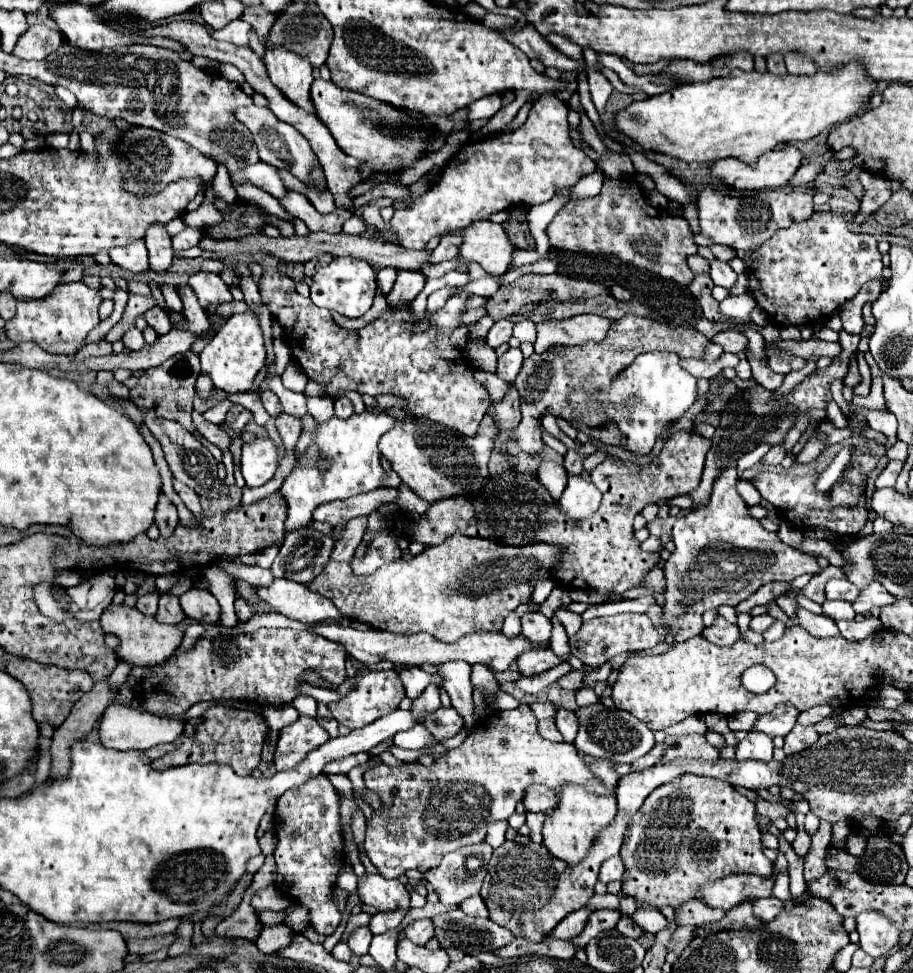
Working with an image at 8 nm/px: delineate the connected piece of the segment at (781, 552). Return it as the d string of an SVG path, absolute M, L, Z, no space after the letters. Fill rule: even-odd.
M736 466L722 470L714 482L710 500L704 506L690 510L686 516L680 516L674 524L672 540L676 550L664 564L666 602L662 620L676 642L702 634L702 614L706 610L716 610L722 604L736 606L766 582L792 582L802 574L820 572L814 556L790 548L776 532L764 530L756 518L746 514L748 506L738 496L736 482Z

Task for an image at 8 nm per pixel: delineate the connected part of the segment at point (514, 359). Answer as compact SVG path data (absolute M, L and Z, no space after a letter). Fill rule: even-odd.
M510 348L502 358L498 358L496 374L502 380L512 382L516 378L516 374L520 372L520 366L522 366L522 350L520 348Z

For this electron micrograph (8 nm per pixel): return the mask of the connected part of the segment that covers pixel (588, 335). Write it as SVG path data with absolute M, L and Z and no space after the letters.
M578 314L566 320L536 322L536 352L544 352L554 344L584 344L586 340L600 342L608 332L610 320L596 314Z

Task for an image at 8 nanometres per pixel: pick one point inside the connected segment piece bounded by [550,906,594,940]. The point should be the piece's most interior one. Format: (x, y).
(572, 926)

